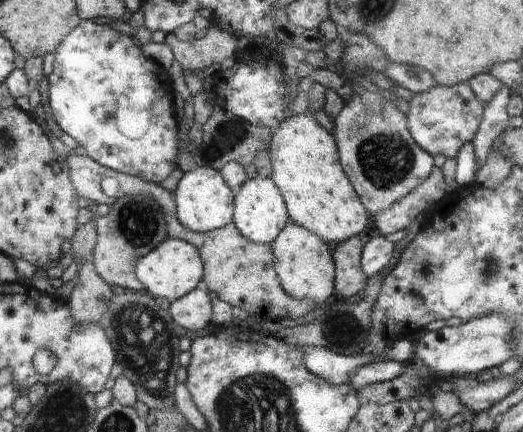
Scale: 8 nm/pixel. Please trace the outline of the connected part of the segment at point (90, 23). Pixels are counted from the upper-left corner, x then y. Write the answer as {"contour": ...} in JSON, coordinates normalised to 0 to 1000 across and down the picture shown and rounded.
{"contour":[[[163,46],[149,60],[149,67],[141,67],[134,76],[134,86],[128,86],[126,95],[119,97],[107,125],[103,164],[96,174],[96,243],[119,303],[143,319],[166,347],[168,359],[203,387],[273,410],[285,421],[310,426],[344,382],[344,345],[340,343],[348,336],[348,324],[340,313],[344,285],[333,264],[333,188],[329,188],[321,160],[315,160],[298,139],[279,132],[272,118],[272,104],[256,86],[226,72],[203,46]]]}

